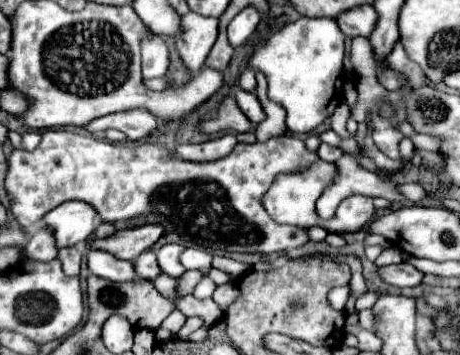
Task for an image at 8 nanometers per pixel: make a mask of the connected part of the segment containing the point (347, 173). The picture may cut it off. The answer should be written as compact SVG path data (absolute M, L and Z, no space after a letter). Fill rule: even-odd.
M342 154L335 165L337 172L334 180L318 198L318 214L322 218L332 218L336 206L352 194L364 194L372 198L382 196L386 200L404 200L404 196L396 190L394 182L384 182L374 172L368 172L358 162L358 156Z

